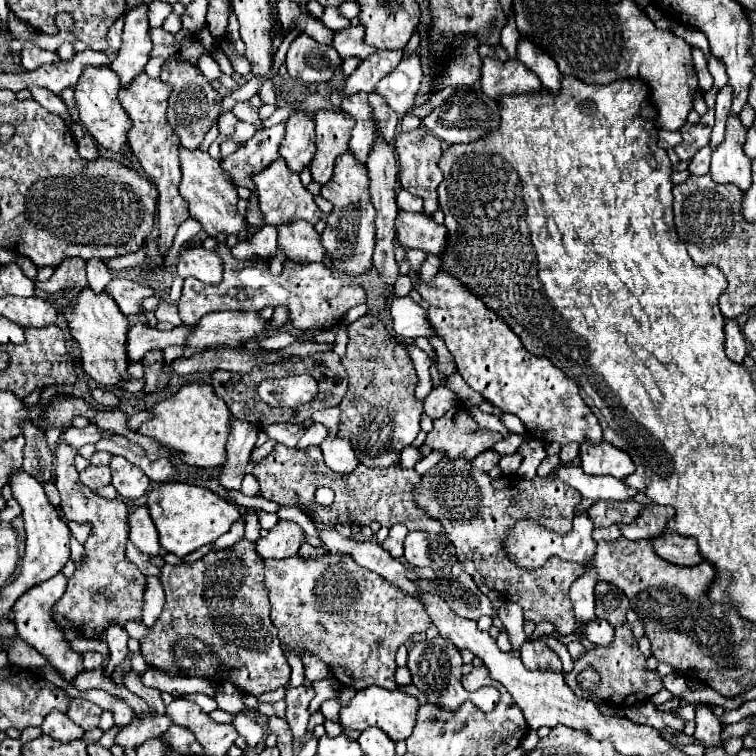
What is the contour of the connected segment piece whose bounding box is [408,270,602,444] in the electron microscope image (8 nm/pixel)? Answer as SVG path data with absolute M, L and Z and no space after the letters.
M412 270L408 276L418 284L416 290L420 296L430 302L428 320L446 342L460 376L472 390L480 392L484 400L498 406L502 412L518 416L528 434L540 442L602 442L600 422L580 398L578 386L572 384L564 372L552 368L544 356L530 354L508 324L480 298L470 294L458 278L442 270L432 282L422 282Z

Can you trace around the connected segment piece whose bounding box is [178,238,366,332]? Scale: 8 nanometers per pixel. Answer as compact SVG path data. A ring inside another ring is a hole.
M218 238L218 242L220 242L220 246L216 252L220 252L220 258L224 262L224 280L220 282L220 286L204 286L204 282L196 282L196 278L192 277L184 280L178 310L180 318L186 326L194 326L204 314L210 314L216 310L222 310L222 312L224 310L262 310L266 306L276 308L276 306L286 304L290 308L290 322L294 324L294 328L298 328L302 332L304 330L328 330L328 328L342 322L342 316L346 310L350 310L352 306L358 306L366 300L364 290L358 284L354 284L350 278L334 278L332 270L326 268L324 264L298 264L298 262L286 260L282 274L274 276L270 272L266 260L262 260L262 262L252 262L252 260L240 262L240 260L232 258L230 248L224 244L226 238Z

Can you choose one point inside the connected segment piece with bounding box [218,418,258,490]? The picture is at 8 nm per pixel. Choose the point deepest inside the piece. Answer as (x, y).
(243, 435)

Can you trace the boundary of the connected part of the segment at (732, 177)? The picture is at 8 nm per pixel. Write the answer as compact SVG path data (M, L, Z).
M728 116L724 142L716 146L712 152L710 176L714 182L720 182L720 184L732 182L740 186L740 190L746 190L752 184L750 160L742 150L744 138L746 138L746 128L742 126L740 118Z

